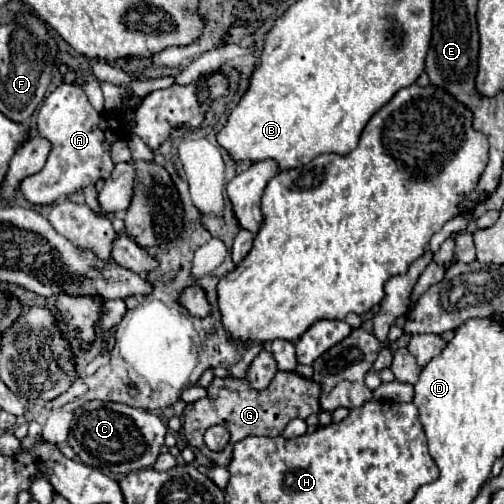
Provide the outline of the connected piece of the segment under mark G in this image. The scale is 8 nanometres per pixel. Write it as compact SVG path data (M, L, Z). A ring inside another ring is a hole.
M277 372L273 382L265 390L255 390L247 380L239 380L239 378L231 378L231 376L213 378L207 388L207 396L201 398L199 402L195 402L193 406L189 406L185 422L183 422L183 432L185 432L185 438L191 448L201 450L201 454L205 454L217 466L227 468L227 464L233 458L233 446L237 442L241 442L243 438L247 438L247 436L275 438L281 434L281 430L287 426L289 420L307 416L307 412L317 414L319 410L321 410L319 384L313 380L301 378L295 372ZM215 424L221 424L231 432L231 440L225 446L225 450L221 450L221 452L207 450L207 446L203 442L205 430Z

